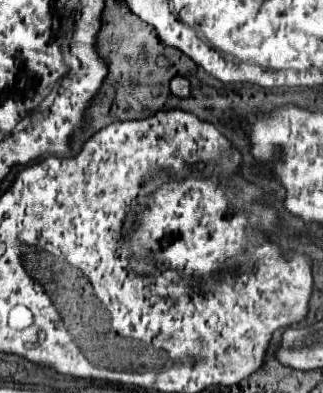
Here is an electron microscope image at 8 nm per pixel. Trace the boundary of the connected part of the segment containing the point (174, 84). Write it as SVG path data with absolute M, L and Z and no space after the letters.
M175 76L171 80L171 92L175 96L179 96L179 98L187 98L189 96L189 82L185 78L181 78L181 76Z

